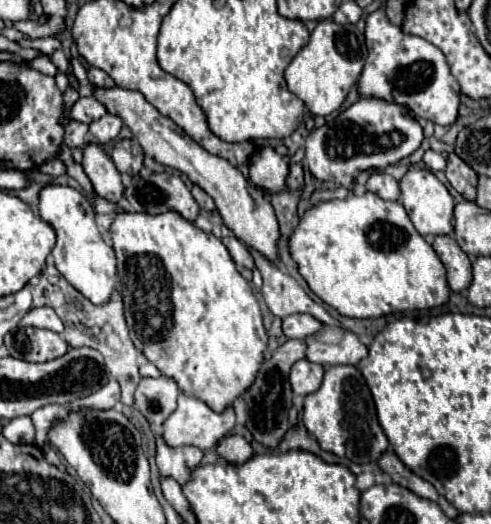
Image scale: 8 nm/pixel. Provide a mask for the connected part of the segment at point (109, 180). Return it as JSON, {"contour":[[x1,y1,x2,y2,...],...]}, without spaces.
{"contour":[[88,142,84,146,82,168,84,168,86,176,90,178,98,196,102,196,110,202,118,202,122,198,124,184,122,184,120,172,114,166,114,162,110,160,110,156,100,148,98,142]]}

